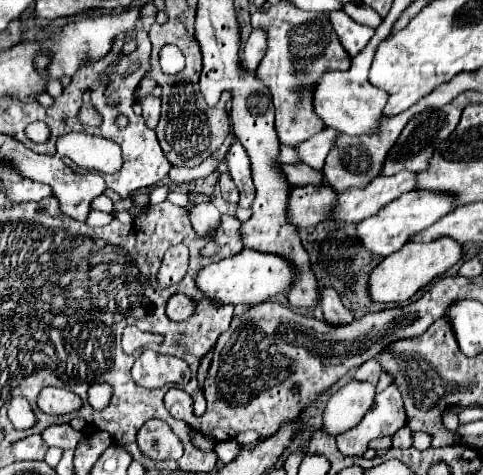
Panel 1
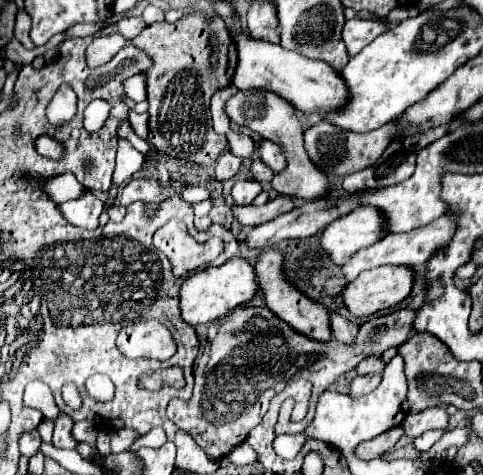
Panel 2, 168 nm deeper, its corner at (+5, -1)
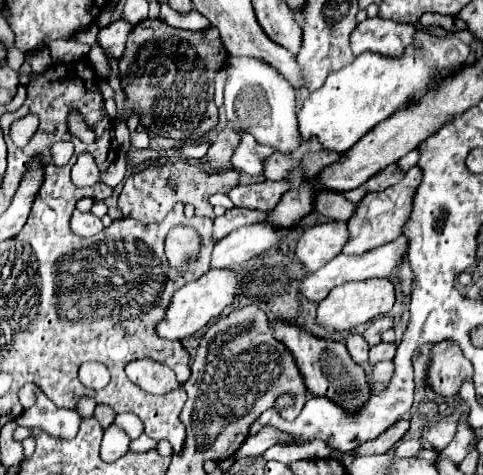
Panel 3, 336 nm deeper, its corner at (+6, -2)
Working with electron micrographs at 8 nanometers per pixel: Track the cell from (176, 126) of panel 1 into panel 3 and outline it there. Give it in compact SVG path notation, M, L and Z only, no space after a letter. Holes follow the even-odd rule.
M141 20L129 34L125 56L119 60L119 74L131 102L139 104L141 124L161 138L197 142L219 124L213 104L213 80L225 68L229 52L221 44L217 28L199 32L181 30L163 20Z

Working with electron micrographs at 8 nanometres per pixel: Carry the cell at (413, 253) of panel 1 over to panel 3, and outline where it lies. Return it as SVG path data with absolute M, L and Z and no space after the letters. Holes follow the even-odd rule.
M373 278L363 282L349 282L333 288L325 300L319 302L317 320L331 330L351 330L369 322L379 314L387 314L395 304L395 286L389 278Z

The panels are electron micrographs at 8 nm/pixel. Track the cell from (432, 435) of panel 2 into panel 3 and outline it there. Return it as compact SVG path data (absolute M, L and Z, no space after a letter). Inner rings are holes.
M411 438L411 440L403 440L401 444L397 444L397 450L395 452L399 456L403 456L403 458L409 458L409 456L415 456L419 450L421 450L421 440Z

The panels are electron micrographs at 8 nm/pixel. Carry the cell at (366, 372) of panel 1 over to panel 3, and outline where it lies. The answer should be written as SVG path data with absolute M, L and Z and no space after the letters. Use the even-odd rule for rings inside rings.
M385 342L373 346L373 348L369 350L369 364L375 366L375 364L381 362L381 360L393 360L395 348L397 348L395 344L385 344Z

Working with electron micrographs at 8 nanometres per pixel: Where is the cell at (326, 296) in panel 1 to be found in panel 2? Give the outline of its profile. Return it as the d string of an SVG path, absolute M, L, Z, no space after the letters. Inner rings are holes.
M332 315L332 331L334 331L334 339L338 339L344 345L352 345L356 341L358 325L346 321L340 315Z

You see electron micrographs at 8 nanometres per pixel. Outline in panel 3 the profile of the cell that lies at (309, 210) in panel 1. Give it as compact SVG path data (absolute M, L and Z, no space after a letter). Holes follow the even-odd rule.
M231 208L227 210L223 216L213 220L213 236L215 240L225 238L229 232L247 226L247 224L255 224L255 222L265 222L267 220L267 212L259 212L259 210L247 210L247 208Z

